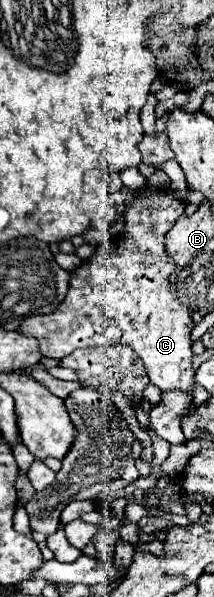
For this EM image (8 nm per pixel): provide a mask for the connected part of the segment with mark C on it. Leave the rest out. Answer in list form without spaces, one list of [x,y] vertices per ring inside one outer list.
[[[166,189],[154,191],[150,197],[134,197],[126,209],[126,231],[122,237],[114,239],[106,249],[101,246],[95,248],[94,254],[88,259],[88,263],[76,267],[70,273],[70,289],[64,301],[48,315],[36,315],[24,321],[20,325],[20,333],[26,337],[34,337],[38,341],[40,353],[44,357],[62,359],[68,353],[92,347],[92,345],[116,345],[124,341],[124,345],[132,347],[138,357],[144,361],[146,375],[150,377],[150,383],[156,385],[160,391],[186,391],[192,393],[194,403],[194,369],[192,369],[192,339],[190,331],[194,327],[192,315],[188,313],[188,307],[184,307],[180,301],[176,301],[176,295],[170,291],[170,273],[174,271],[174,265],[164,251],[164,237],[168,229],[178,221],[178,217],[184,215],[184,201],[176,201],[174,195]]]

